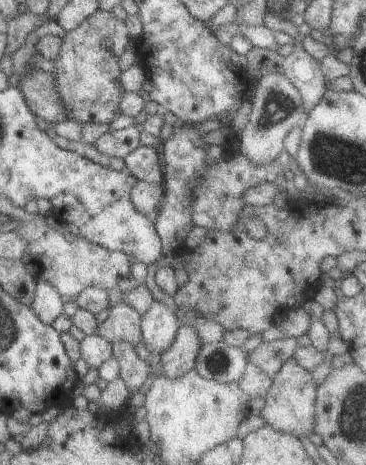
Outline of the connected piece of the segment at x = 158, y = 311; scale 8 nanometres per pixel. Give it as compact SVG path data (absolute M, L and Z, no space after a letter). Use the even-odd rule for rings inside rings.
M153 301L140 318L140 341L149 353L160 355L172 345L178 327L173 307Z

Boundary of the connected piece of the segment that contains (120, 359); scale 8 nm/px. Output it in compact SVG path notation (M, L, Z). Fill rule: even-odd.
M117 341L110 345L112 356L118 362L118 376L125 383L129 394L142 390L149 379L149 365L135 355L134 345L129 342Z

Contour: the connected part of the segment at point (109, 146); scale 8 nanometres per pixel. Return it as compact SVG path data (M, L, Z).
M129 125L123 129L109 129L96 138L92 146L101 154L122 159L140 145L139 137L140 132L133 128L133 125Z

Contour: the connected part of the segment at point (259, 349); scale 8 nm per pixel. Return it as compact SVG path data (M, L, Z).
M293 337L275 339L269 342L261 341L247 360L262 370L271 380L281 365L292 356L299 346Z

